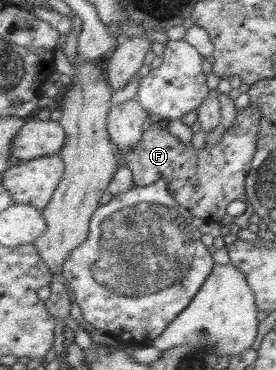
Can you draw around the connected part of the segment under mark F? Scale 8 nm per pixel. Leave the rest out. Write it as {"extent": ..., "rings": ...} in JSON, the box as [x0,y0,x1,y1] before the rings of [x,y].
{"extent":[117,103,260,228],"rings":[[[251,103],[236,114],[233,126],[224,132],[222,140],[218,144],[214,146],[206,144],[204,149],[194,148],[191,143],[183,144],[178,138],[170,134],[168,129],[159,128],[156,124],[148,124],[141,135],[140,141],[125,154],[118,154],[117,160],[120,165],[124,165],[130,169],[135,186],[150,185],[151,183],[164,180],[167,183],[170,195],[176,200],[176,203],[186,208],[198,222],[213,222],[222,227],[228,227],[228,225],[234,223],[240,228],[247,228],[250,217],[255,213],[253,206],[248,205],[245,213],[240,215],[240,217],[228,215],[226,207],[228,207],[231,201],[246,201],[245,177],[250,171],[257,141],[259,141],[257,133],[260,116],[260,110]]]}

